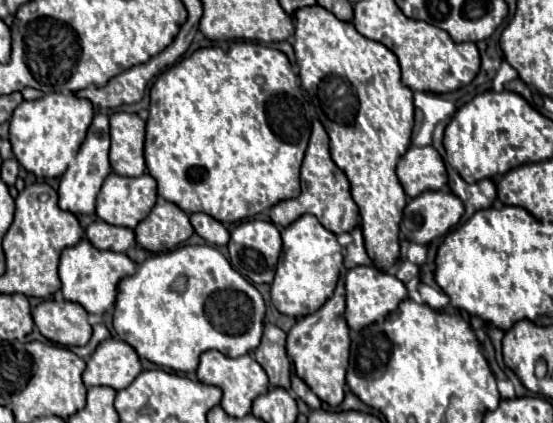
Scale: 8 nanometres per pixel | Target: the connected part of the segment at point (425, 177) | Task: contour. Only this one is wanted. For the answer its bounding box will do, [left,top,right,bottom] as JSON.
[397,147,447,197]

